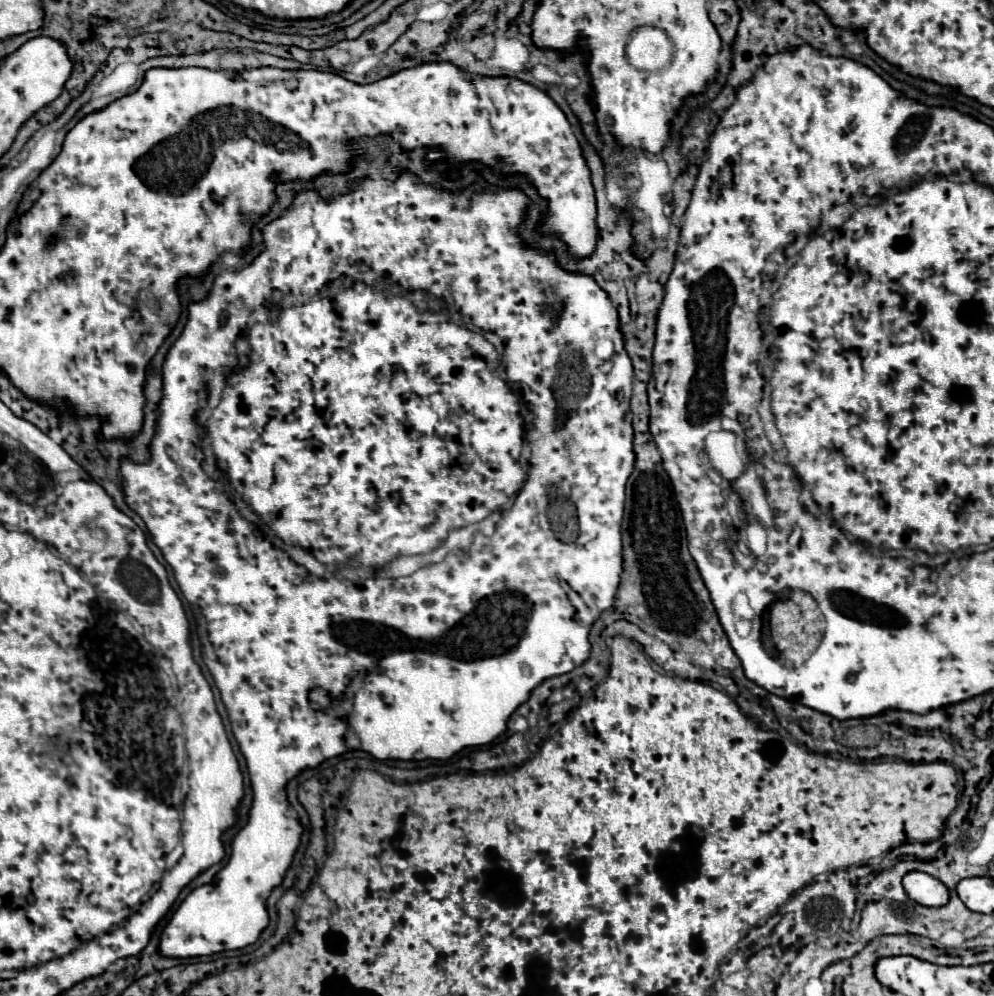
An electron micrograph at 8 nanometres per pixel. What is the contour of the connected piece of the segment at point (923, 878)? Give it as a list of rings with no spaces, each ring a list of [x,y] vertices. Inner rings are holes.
[[[908,872],[904,876],[904,890],[910,900],[922,906],[944,906],[950,898],[948,888],[926,872]]]

